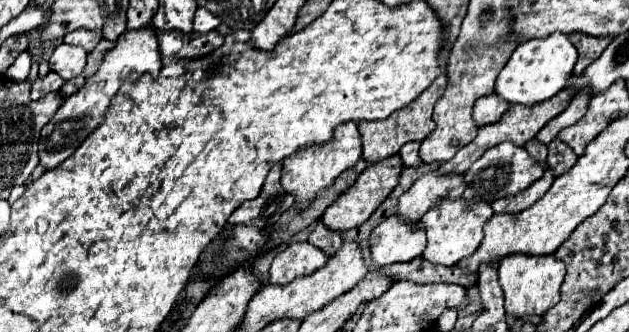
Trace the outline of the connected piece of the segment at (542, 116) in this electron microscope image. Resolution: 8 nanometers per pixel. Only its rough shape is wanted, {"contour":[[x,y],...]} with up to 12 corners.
{"contour":[[561,91],[535,107],[511,105],[495,125],[437,169],[465,173],[483,151],[511,141],[525,145],[573,95]]}

